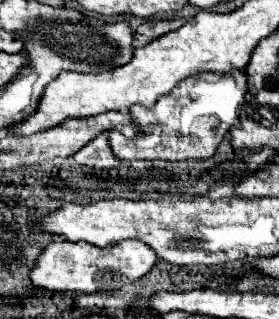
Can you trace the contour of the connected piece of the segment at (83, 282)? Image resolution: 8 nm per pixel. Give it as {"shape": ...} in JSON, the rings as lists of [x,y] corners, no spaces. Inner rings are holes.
{"shape":[[[54,240],[40,254],[40,260],[30,272],[30,280],[46,290],[54,292],[100,292],[100,290],[116,290],[128,282],[140,280],[148,274],[158,262],[156,252],[144,244],[142,240],[122,240],[108,248],[96,248],[88,242],[68,242]],[[104,268],[104,272],[102,272]]]}

